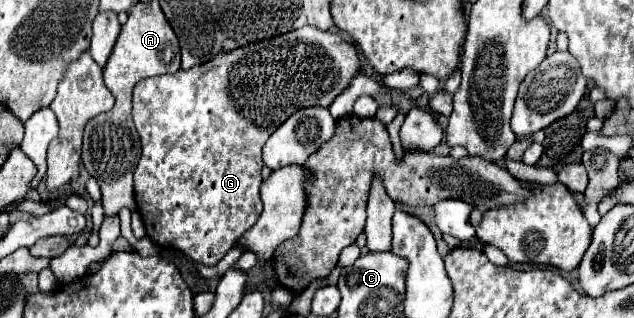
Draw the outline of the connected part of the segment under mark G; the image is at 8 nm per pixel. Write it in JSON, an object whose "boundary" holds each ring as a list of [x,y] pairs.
{"boundary":[[[306,26],[266,42],[220,54],[190,70],[140,80],[134,88],[132,110],[142,140],[142,158],[134,172],[134,196],[146,226],[146,236],[152,238],[158,248],[180,250],[206,266],[216,266],[262,212],[260,170],[264,166],[264,142],[296,110],[330,106],[360,72],[360,54],[346,36]]]}

